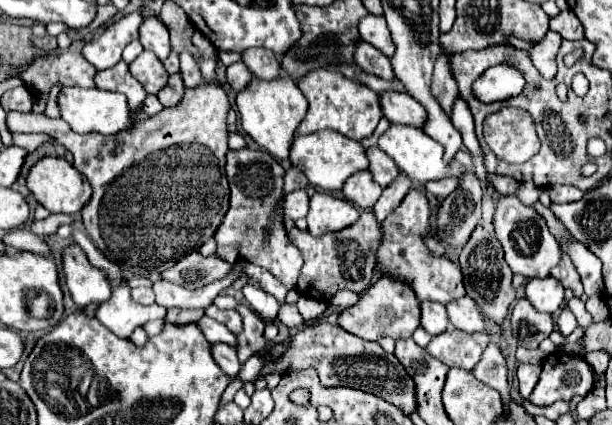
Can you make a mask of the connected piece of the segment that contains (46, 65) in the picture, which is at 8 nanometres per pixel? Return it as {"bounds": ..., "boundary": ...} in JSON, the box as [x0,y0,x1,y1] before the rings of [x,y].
{"bounds":[20,51,96,93],"boundary":[[[64,51],[60,55],[38,57],[34,63],[20,75],[26,83],[32,83],[36,93],[50,91],[54,83],[94,87],[96,69],[82,57],[80,51]]]}

